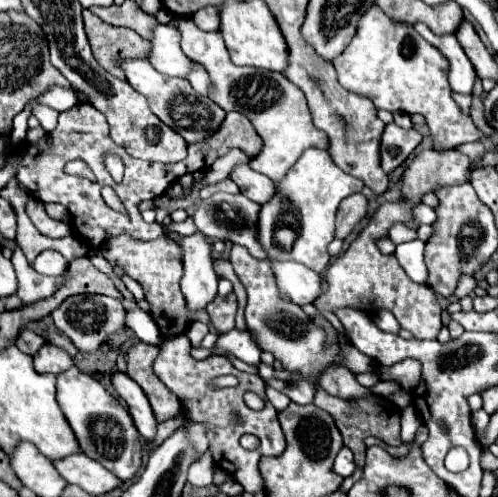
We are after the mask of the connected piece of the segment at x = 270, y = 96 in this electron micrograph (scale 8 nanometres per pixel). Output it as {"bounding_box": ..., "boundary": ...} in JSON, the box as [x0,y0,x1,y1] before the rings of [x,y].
{"bounding_box":[178,18,330,182],"boundary":[[[178,18],[178,30],[182,32],[182,50],[192,60],[200,62],[210,74],[210,80],[214,84],[210,98],[226,112],[242,112],[254,124],[258,136],[264,140],[264,150],[250,160],[252,170],[266,174],[270,180],[276,182],[286,176],[286,172],[294,166],[294,162],[306,148],[330,148],[328,136],[312,124],[312,114],[304,92],[296,84],[288,84],[286,76],[262,68],[240,68],[232,64],[222,34],[198,30],[192,18]]]}

